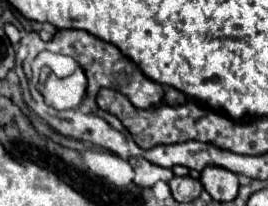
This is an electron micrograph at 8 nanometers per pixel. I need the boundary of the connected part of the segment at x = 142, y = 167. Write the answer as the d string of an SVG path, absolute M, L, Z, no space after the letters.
M129 158L129 164L131 164L133 170L135 170L133 182L139 184L139 186L153 186L153 184L159 182L159 180L169 182L169 180L173 178L173 172L171 172L169 168L155 166L155 164L147 162L145 158Z

